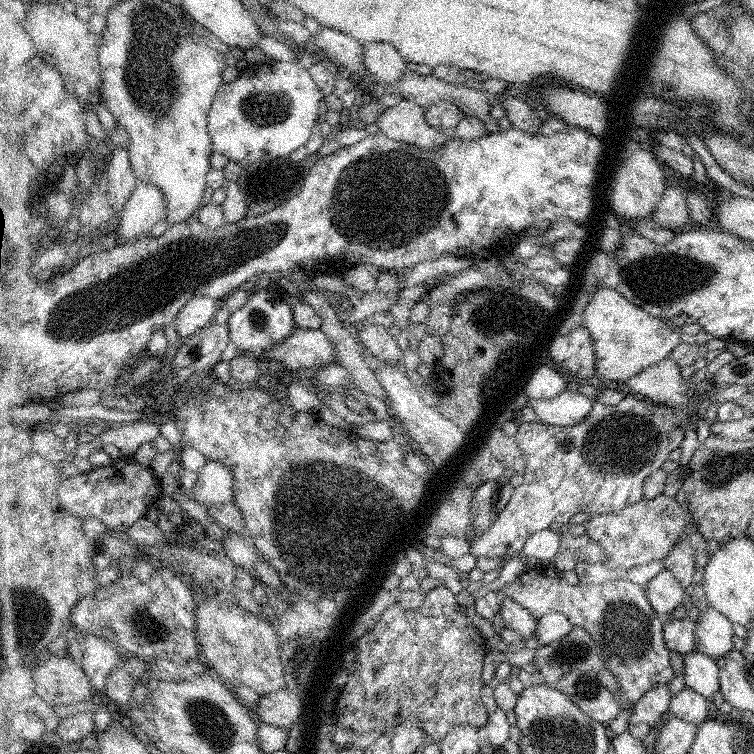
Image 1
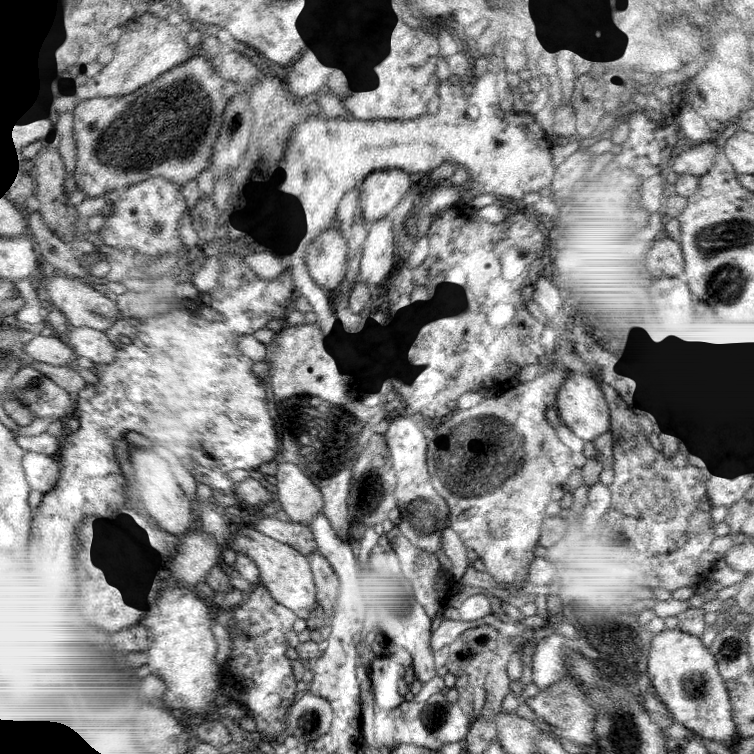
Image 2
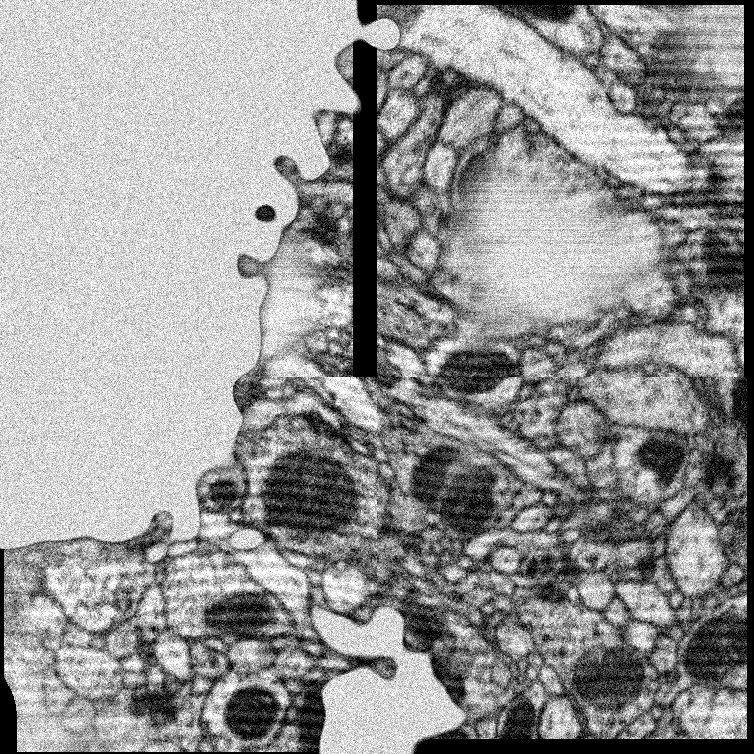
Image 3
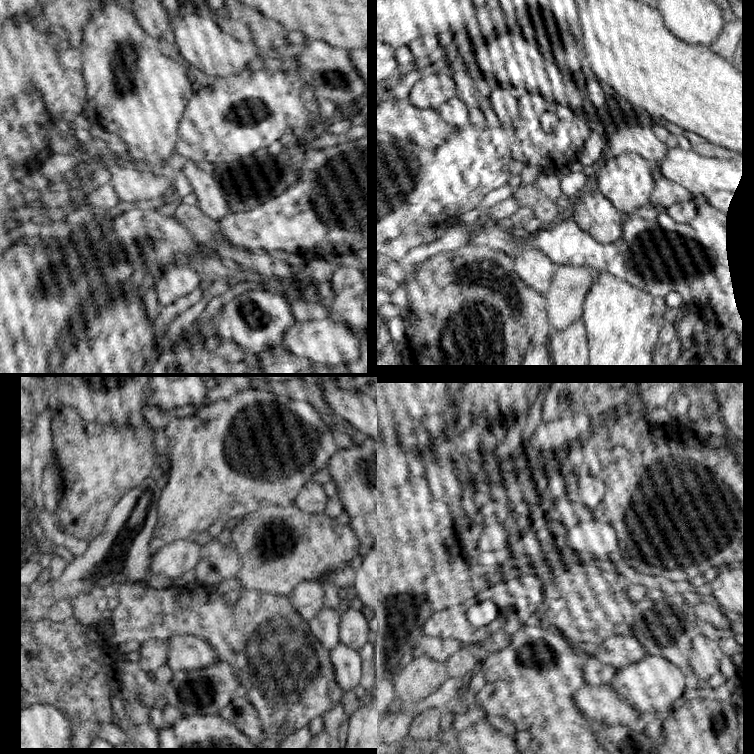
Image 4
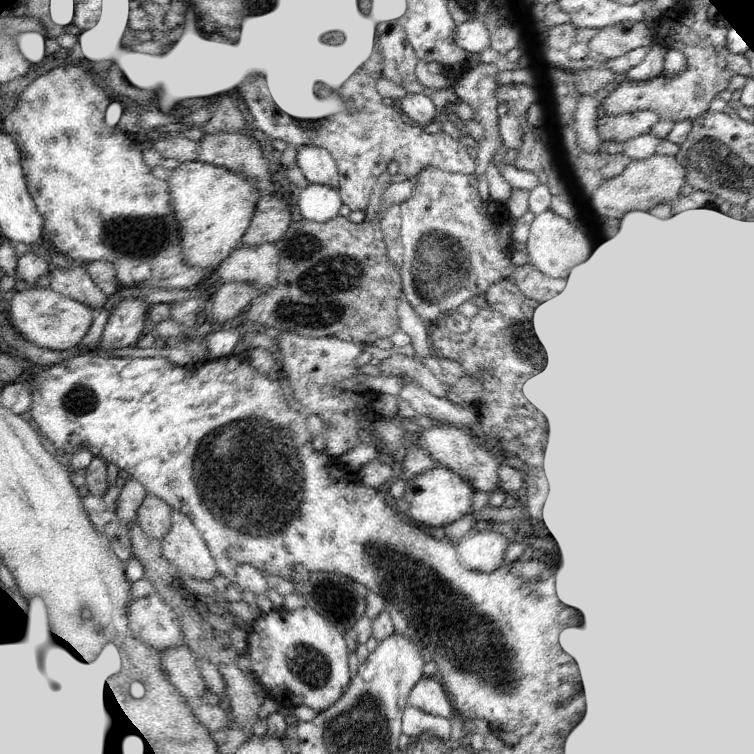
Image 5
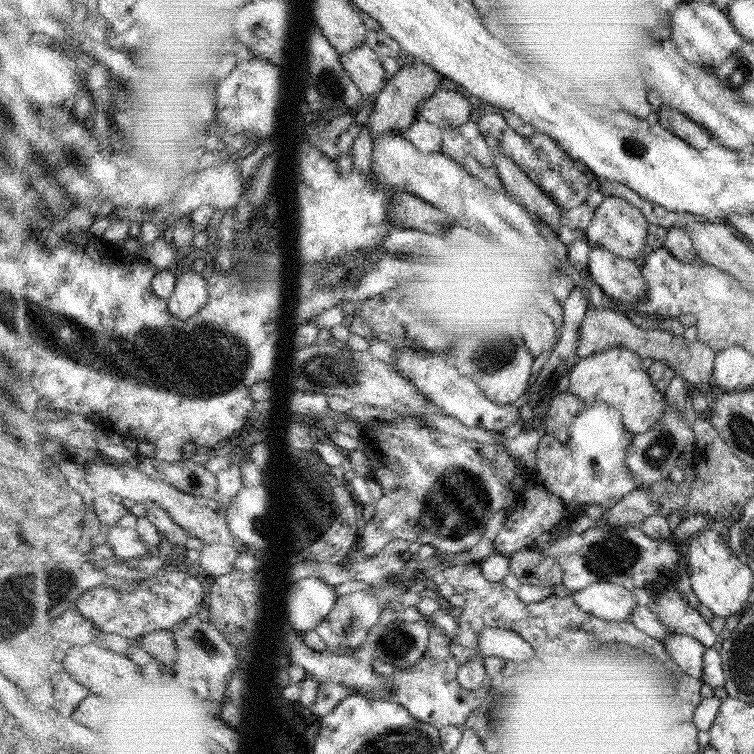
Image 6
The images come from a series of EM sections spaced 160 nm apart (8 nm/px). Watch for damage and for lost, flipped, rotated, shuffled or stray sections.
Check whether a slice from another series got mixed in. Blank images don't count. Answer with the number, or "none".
none

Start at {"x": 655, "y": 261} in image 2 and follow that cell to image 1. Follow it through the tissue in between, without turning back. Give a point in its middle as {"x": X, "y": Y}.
{"x": 281, "y": 710}

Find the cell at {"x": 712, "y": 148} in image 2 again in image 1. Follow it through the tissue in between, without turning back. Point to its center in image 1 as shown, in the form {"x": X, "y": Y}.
{"x": 102, "y": 656}

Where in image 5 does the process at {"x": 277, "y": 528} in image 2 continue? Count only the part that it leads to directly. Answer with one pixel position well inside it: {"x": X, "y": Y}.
{"x": 268, "y": 222}

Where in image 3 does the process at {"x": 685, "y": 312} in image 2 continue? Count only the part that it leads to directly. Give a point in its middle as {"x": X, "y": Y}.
{"x": 240, "y": 712}

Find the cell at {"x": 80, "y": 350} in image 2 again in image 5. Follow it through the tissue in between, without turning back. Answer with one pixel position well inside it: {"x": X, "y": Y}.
{"x": 153, "y": 516}

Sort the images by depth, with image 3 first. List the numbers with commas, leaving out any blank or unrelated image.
3, 6, 4, 1, 5, 2

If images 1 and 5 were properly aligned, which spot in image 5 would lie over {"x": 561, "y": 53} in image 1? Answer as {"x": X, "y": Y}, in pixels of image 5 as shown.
{"x": 25, "y": 475}

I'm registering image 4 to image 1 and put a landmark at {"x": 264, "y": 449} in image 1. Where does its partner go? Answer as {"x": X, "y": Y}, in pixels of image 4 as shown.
{"x": 629, "y": 466}

